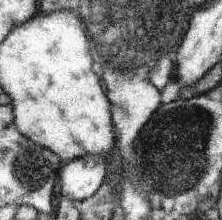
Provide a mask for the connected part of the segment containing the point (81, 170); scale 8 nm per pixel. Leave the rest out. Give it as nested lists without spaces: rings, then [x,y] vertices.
[[[83,156],[64,162],[58,171],[61,197],[71,202],[81,202],[95,195],[105,181],[107,162],[101,156]]]

